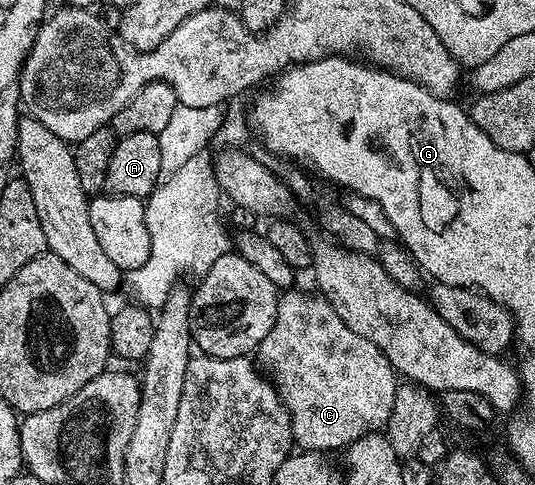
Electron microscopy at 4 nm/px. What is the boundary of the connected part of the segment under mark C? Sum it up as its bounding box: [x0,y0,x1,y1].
[257,288,401,452]

